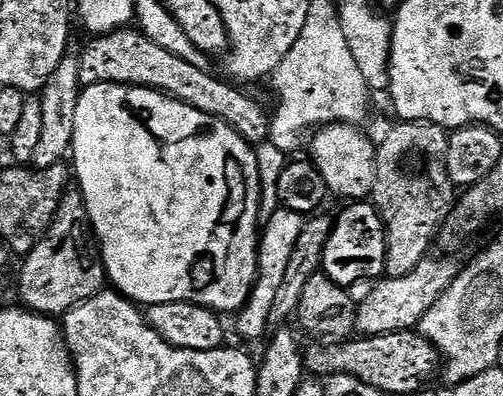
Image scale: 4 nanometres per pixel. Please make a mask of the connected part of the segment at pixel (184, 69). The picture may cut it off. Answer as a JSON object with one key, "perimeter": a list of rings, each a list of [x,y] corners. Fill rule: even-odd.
{"perimeter":[[[126,26],[88,40],[83,52],[78,53],[79,83],[83,88],[94,88],[98,84],[130,84],[132,88],[153,88],[156,92],[165,92],[176,100],[192,104],[197,110],[216,116],[237,130],[237,134],[241,134],[247,144],[256,146],[269,140],[272,117],[249,93],[234,88],[239,86],[228,82],[222,75],[214,76],[207,68],[198,68],[193,66],[193,62],[185,62],[185,58],[177,58],[177,54],[169,54],[169,50],[157,46],[157,42],[137,28]]]}

